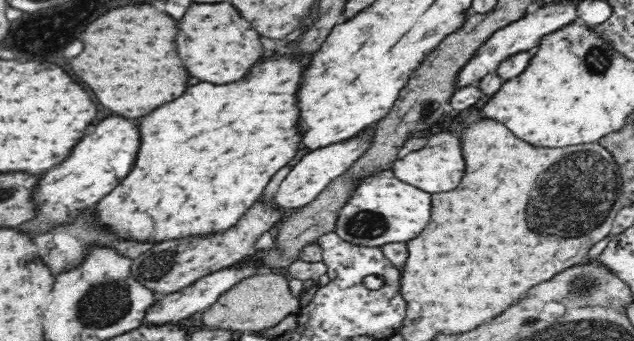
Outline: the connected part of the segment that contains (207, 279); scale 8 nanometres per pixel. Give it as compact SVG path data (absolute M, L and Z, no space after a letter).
M255 252L244 260L241 260L239 263L234 263L234 265L230 265L228 268L202 277L192 286L182 289L182 291L161 295L160 301L146 312L143 323L153 323L154 325L180 323L182 319L188 319L188 317L192 317L194 313L208 309L210 305L213 305L218 301L223 293L232 289L234 285L238 285L240 281L244 281L244 279L248 279L248 277L252 277L254 274L262 273L264 266L265 265L257 259L257 254Z

